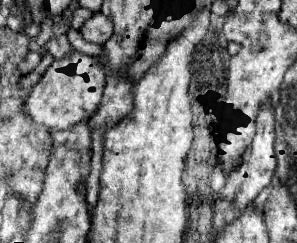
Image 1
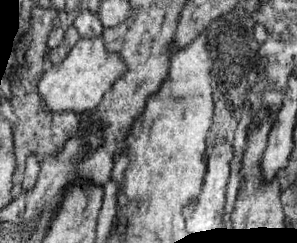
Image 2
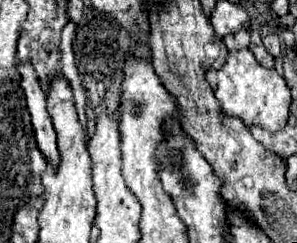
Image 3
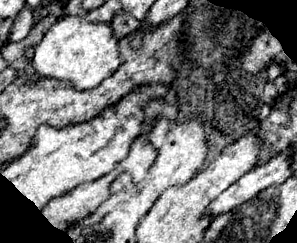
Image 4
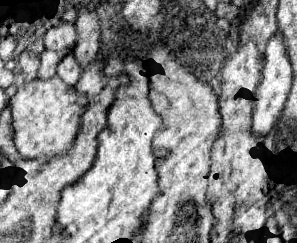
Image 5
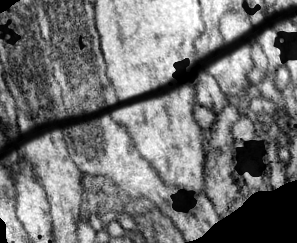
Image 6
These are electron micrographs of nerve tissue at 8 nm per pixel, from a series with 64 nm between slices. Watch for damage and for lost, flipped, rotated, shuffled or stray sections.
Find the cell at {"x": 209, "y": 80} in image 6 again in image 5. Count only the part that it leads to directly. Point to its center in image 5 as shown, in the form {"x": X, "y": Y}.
{"x": 70, "y": 72}

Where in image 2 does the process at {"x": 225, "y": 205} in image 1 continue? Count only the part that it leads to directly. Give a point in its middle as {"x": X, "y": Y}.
{"x": 282, "y": 135}

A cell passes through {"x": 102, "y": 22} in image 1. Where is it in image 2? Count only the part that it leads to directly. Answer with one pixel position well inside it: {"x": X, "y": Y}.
{"x": 114, "y": 10}

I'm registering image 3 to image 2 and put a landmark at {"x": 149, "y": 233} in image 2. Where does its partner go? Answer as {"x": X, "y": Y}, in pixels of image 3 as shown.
{"x": 173, "y": 238}

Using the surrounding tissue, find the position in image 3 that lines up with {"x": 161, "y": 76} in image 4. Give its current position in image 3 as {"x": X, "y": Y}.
{"x": 171, "y": 64}

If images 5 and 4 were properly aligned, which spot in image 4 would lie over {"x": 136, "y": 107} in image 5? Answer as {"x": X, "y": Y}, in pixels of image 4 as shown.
{"x": 148, "y": 102}

